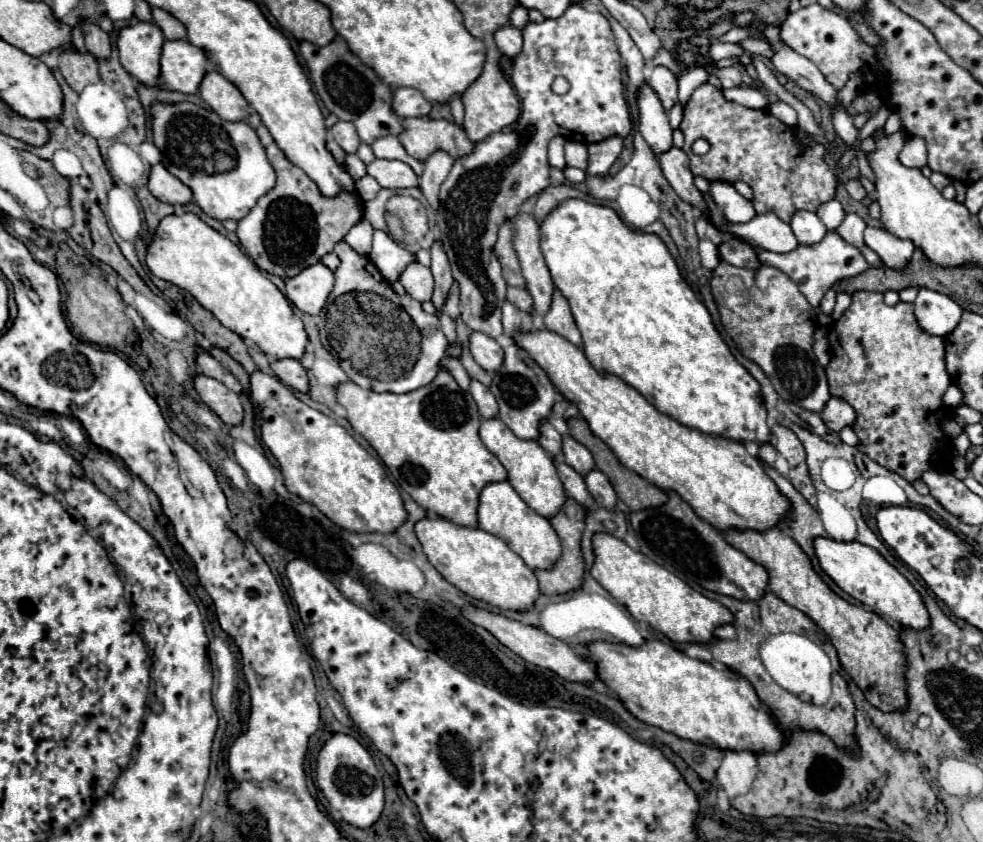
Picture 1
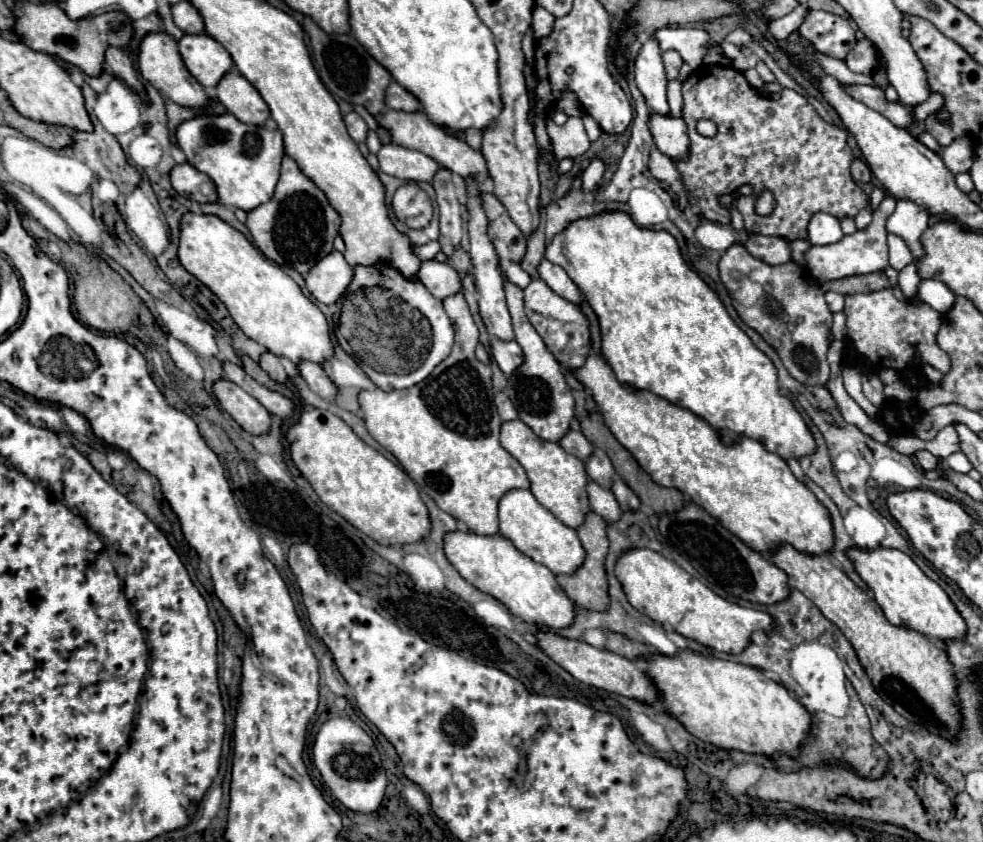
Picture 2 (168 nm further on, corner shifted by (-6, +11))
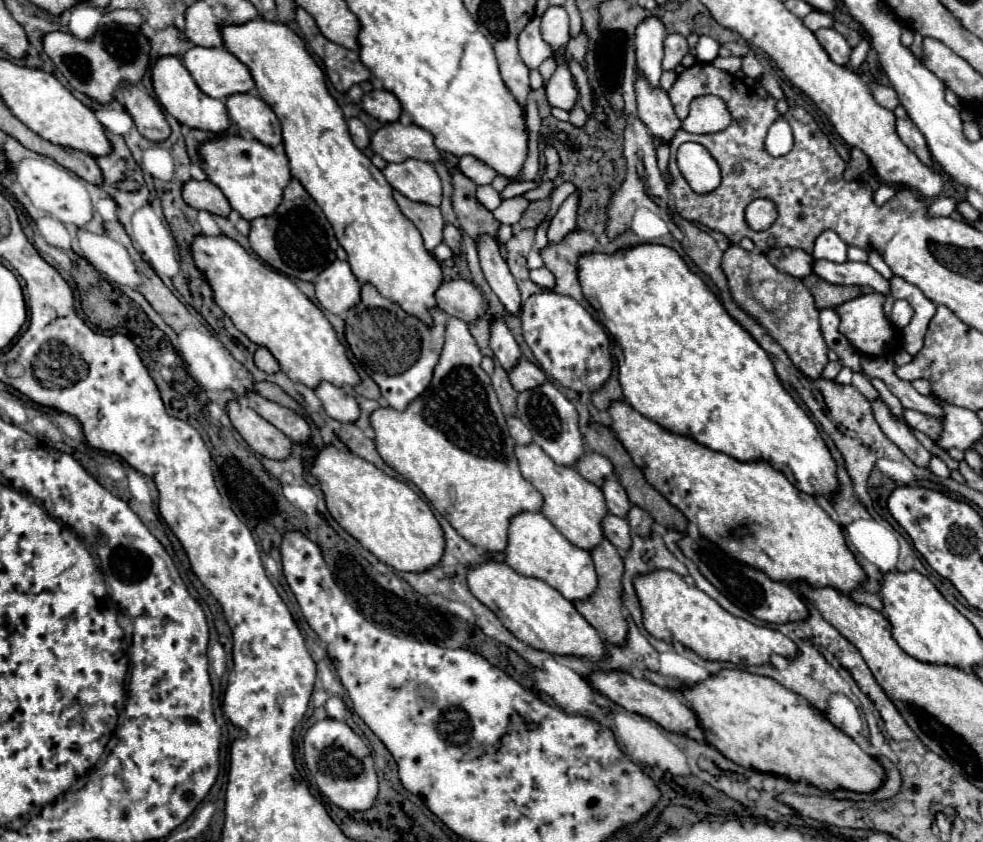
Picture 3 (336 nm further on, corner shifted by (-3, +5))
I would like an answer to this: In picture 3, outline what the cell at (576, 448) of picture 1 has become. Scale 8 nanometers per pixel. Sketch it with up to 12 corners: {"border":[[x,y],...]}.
{"border":[[605,479],[601,491],[609,513],[625,517],[631,503],[617,479]]}

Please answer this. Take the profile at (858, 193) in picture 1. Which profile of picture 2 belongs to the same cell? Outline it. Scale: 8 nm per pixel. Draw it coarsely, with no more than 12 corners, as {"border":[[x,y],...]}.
{"border":[[862,159],[852,161],[850,173],[856,183],[872,179]]}

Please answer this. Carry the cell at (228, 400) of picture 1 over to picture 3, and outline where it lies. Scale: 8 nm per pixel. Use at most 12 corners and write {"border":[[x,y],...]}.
{"border":[[229,401],[231,425],[251,449],[285,459],[291,441],[251,407]]}

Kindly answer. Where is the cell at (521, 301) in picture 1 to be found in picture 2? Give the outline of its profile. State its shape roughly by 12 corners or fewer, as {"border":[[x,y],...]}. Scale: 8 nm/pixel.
{"border":[[542,279],[524,289],[526,315],[556,361],[580,369],[590,321]]}

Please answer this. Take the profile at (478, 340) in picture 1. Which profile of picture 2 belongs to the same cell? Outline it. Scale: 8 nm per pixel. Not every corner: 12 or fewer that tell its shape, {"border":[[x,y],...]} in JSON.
{"border":[[490,341],[492,359],[510,377],[524,361],[516,341]]}

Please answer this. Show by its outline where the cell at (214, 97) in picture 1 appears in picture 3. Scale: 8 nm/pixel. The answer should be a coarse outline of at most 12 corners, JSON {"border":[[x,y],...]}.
{"border":[[255,93],[225,101],[231,121],[257,141],[279,147],[281,125]]}

